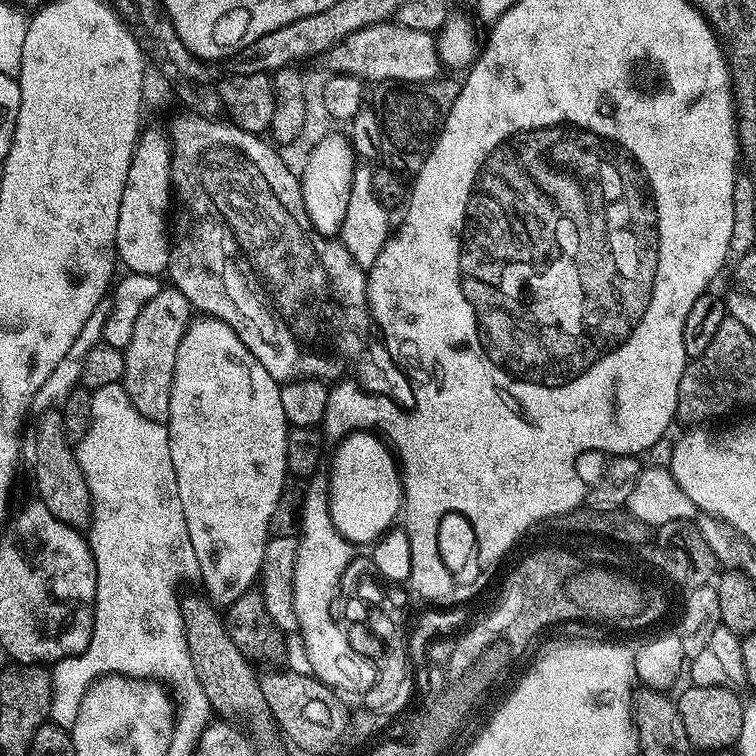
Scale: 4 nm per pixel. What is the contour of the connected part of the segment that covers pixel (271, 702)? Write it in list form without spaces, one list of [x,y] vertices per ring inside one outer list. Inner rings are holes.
[[[272,670],[269,676],[266,674],[260,676],[260,685],[262,686],[262,694],[266,698],[266,704],[271,717],[276,718],[276,724],[282,728],[289,741],[298,746],[304,745],[308,749],[323,749],[333,740],[336,740],[337,732],[344,722],[344,713],[341,712],[340,706],[343,699],[338,695],[337,689],[329,688],[327,683],[317,680],[311,674],[303,676],[300,672],[276,672],[280,670]]]

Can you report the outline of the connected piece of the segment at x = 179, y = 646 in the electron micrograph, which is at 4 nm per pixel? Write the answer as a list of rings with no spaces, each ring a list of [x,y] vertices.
[[[123,383],[102,386],[92,392],[92,421],[90,430],[75,445],[76,461],[86,480],[92,499],[92,519],[86,528],[88,544],[92,548],[92,557],[96,563],[96,605],[94,606],[94,630],[86,650],[77,656],[62,658],[54,665],[54,720],[62,728],[71,730],[74,718],[78,718],[78,706],[82,706],[82,698],[93,680],[105,674],[125,674],[141,678],[164,678],[167,672],[172,672],[176,664],[184,664],[184,645],[188,643],[186,631],[186,612],[180,608],[180,596],[176,587],[184,576],[184,571],[193,567],[192,547],[186,530],[186,514],[182,514],[182,498],[178,498],[178,482],[174,478],[174,462],[170,462],[170,442],[167,427],[159,420],[147,420],[130,402]]]

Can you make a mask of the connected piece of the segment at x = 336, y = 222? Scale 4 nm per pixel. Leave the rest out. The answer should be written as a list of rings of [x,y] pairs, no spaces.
[[[331,132],[316,146],[309,149],[304,170],[300,172],[300,189],[311,224],[324,236],[335,237],[345,220],[350,202],[350,188],[358,160],[352,143],[344,135]]]

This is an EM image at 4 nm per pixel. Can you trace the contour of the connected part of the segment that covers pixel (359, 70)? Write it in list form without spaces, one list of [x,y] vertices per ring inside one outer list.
[[[399,22],[375,23],[359,28],[339,40],[323,53],[329,73],[356,76],[363,82],[381,80],[435,80],[441,75],[440,55],[436,50],[437,37],[431,32],[411,29]]]

